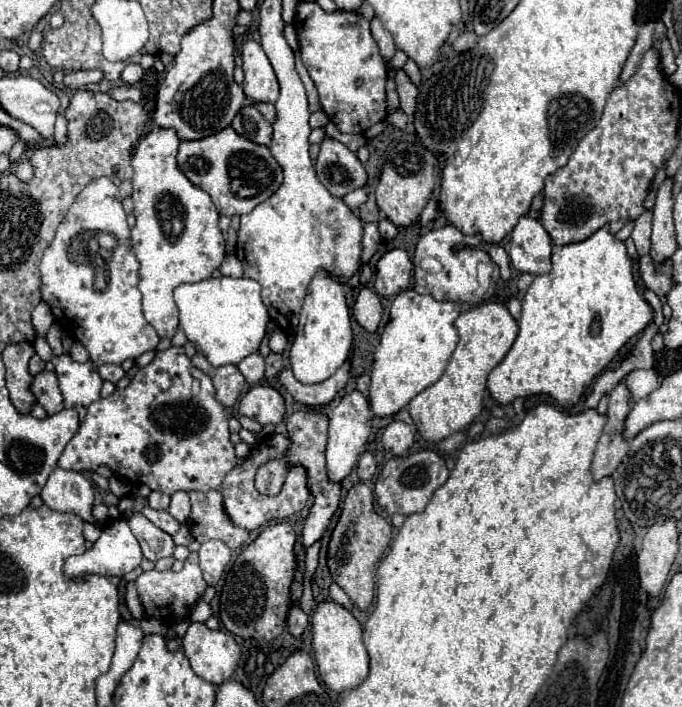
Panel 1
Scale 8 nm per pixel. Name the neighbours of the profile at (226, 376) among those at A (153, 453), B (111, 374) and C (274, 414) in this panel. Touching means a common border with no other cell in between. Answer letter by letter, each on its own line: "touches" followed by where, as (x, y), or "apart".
A: touches (211, 382)
B: apart
C: touches (241, 395)

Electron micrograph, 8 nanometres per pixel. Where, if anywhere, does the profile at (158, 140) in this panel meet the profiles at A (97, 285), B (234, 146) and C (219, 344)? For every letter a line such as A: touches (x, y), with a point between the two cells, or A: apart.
A: touches (142, 298)
B: touches (192, 182)
C: touches (175, 301)

